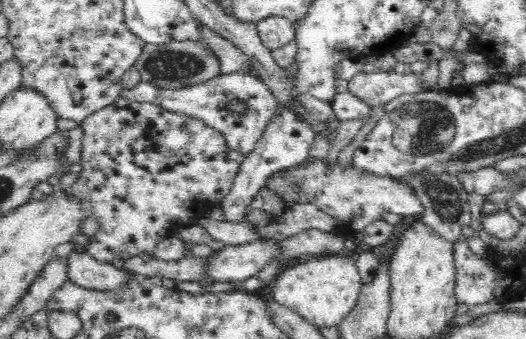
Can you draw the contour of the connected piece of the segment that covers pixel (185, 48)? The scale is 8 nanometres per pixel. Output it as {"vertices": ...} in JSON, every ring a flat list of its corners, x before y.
{"vertices":[[190,39,162,45,146,43,135,66,140,71,142,81,174,89,188,88,194,84,208,82,222,74,217,54,204,43]]}

